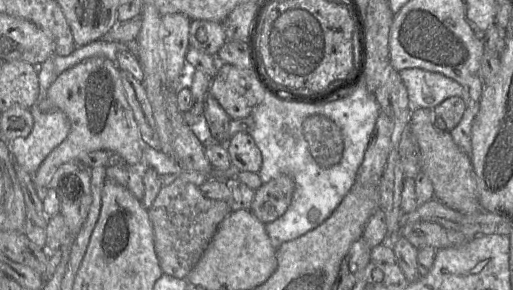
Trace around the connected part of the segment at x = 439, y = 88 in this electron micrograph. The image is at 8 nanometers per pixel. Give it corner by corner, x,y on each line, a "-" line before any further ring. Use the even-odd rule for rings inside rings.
406,68
399,71
413,107
434,109
445,99
462,97
463,87
443,74
420,68

